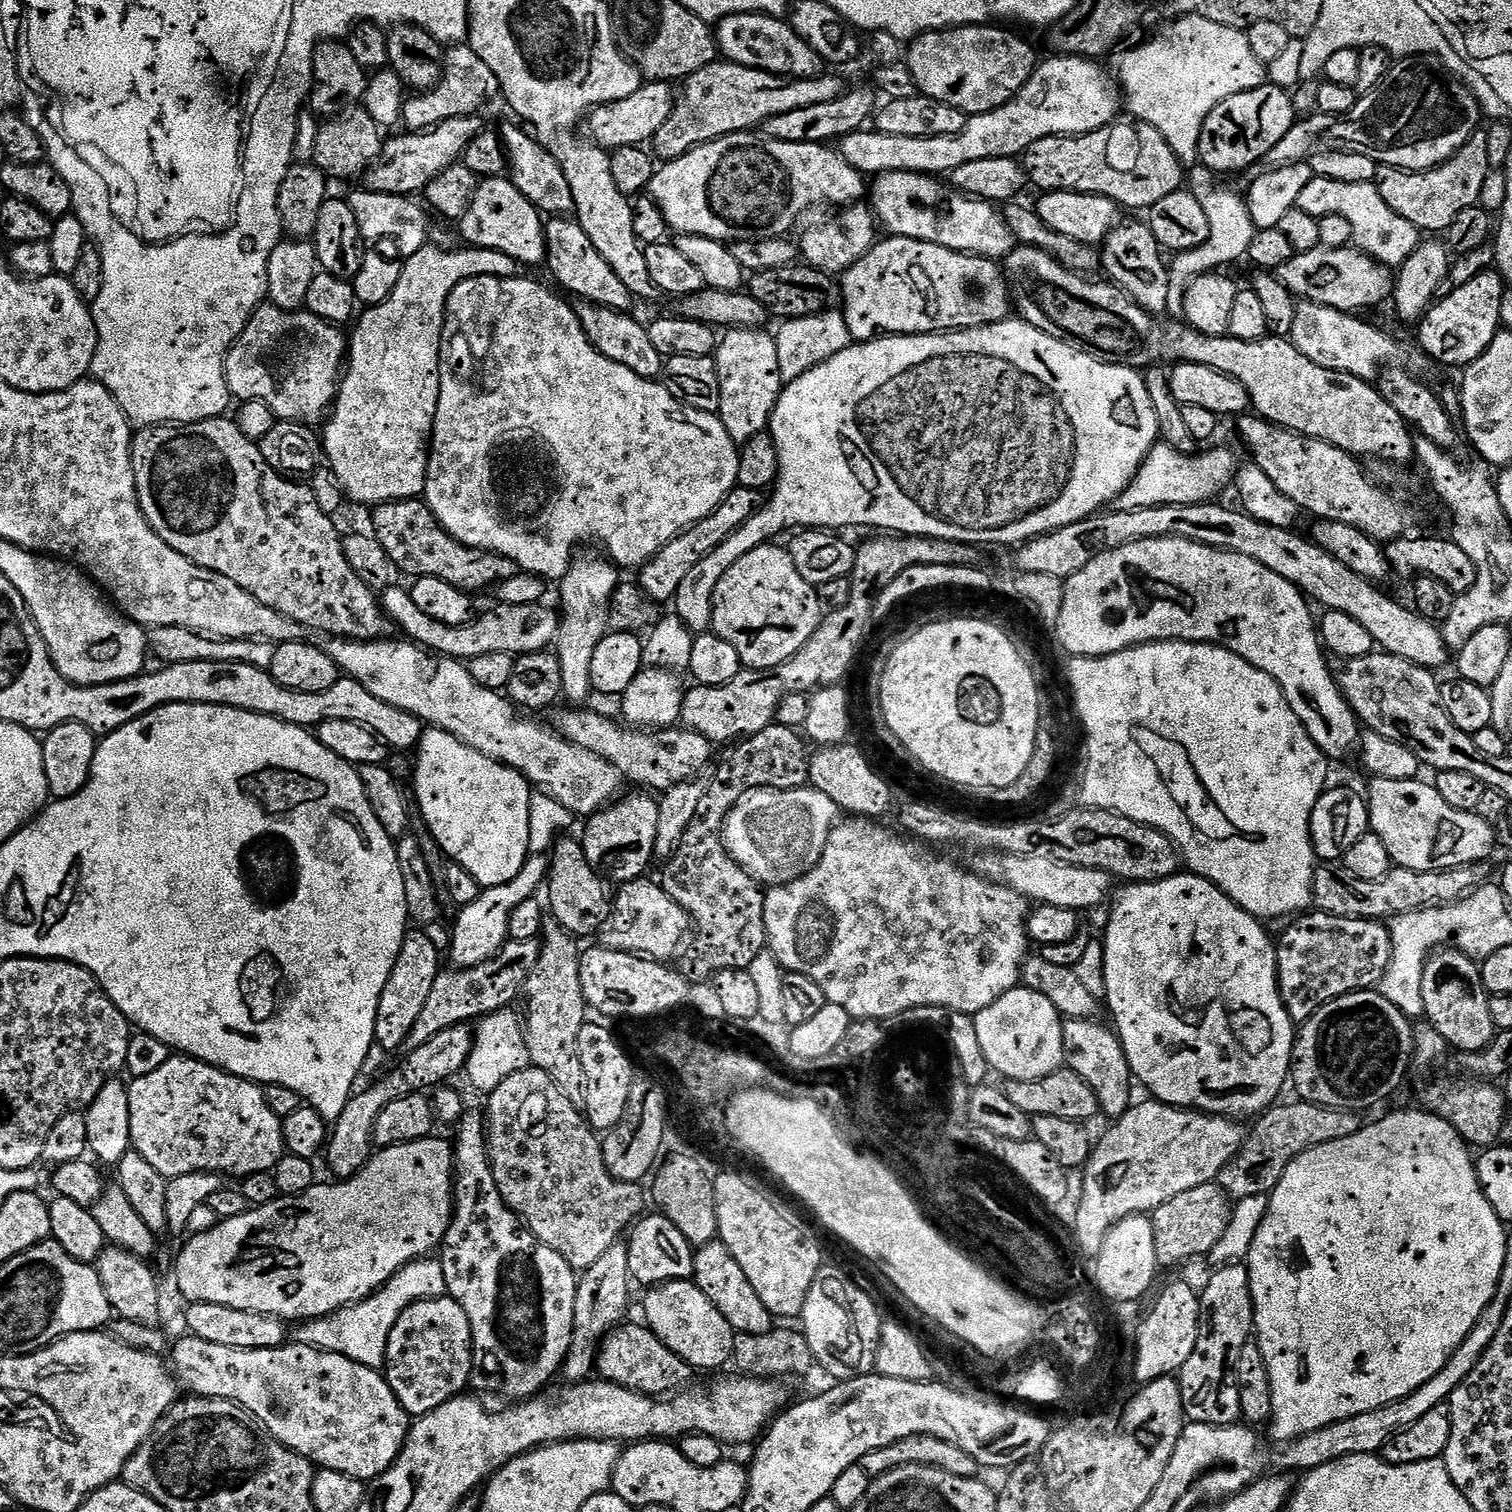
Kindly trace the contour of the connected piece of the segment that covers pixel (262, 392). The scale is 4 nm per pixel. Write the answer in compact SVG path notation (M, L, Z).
M271 302L261 304L224 358L224 377L229 393L235 399L237 396L240 402L266 402L277 421L294 420L306 425L316 422L312 420L323 421L335 401L346 364L346 336L340 332L343 331L337 325L328 324L310 311L283 312Z

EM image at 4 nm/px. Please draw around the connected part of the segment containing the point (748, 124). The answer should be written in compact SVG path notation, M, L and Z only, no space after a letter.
M717 62L698 70L683 81L684 93L679 93L673 103L670 118L662 122L662 130L654 138L654 156L667 162L684 156L699 144L720 140L735 132L759 129L778 114L790 114L790 110L802 110L802 106L819 106L822 102L834 102L846 90L836 76L825 74L814 78L792 78L747 68L731 62Z

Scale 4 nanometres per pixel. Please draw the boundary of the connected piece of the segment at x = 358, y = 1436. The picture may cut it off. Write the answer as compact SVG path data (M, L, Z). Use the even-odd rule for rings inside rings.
M191 1334L185 1335L185 1337L185 1340L180 1340L177 1344L175 1341L170 1348L170 1355L172 1354L170 1368L177 1381L183 1387L185 1384L192 1391L189 1393L193 1397L209 1396L212 1400L233 1400L239 1408L245 1408L252 1415L252 1419L259 1422L262 1425L263 1431L267 1432L273 1440L277 1440L278 1443L284 1444L290 1450L297 1452L298 1455L311 1460L313 1465L323 1466L335 1472L353 1476L355 1480L368 1482L383 1474L400 1457L400 1451L408 1437L410 1417L408 1413L402 1410L398 1398L394 1398L394 1390L390 1390L388 1381L384 1379L377 1369L370 1366L362 1366L342 1354L324 1352L321 1348L312 1348L291 1342L285 1343L283 1348L271 1348L270 1350L234 1350L230 1346L214 1346L214 1342L202 1342L202 1338Z

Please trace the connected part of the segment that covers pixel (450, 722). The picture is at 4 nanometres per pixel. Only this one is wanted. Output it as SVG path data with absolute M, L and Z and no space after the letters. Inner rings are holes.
M328 638L322 647L347 679L362 682L374 698L382 698L382 702L414 714L425 725L446 730L499 764L518 770L529 784L562 802L573 817L592 816L617 799L626 781L606 758L571 744L559 731L535 724L535 719L525 718L507 695L478 686L461 661L437 659L415 642L392 639Z

